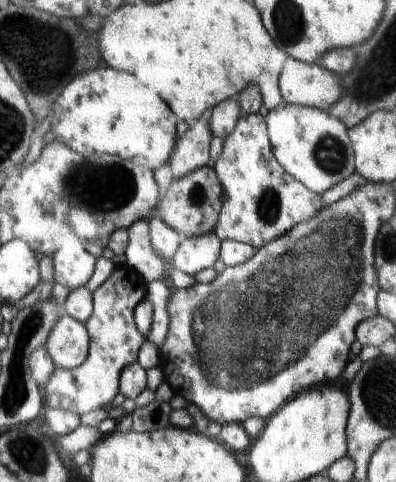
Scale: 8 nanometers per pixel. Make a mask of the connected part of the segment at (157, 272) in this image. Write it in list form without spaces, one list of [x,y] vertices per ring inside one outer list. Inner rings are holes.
[[[141,220],[127,229],[129,244],[125,249],[126,265],[137,268],[148,282],[162,280],[169,273],[167,263],[157,257],[149,234],[148,221]]]

